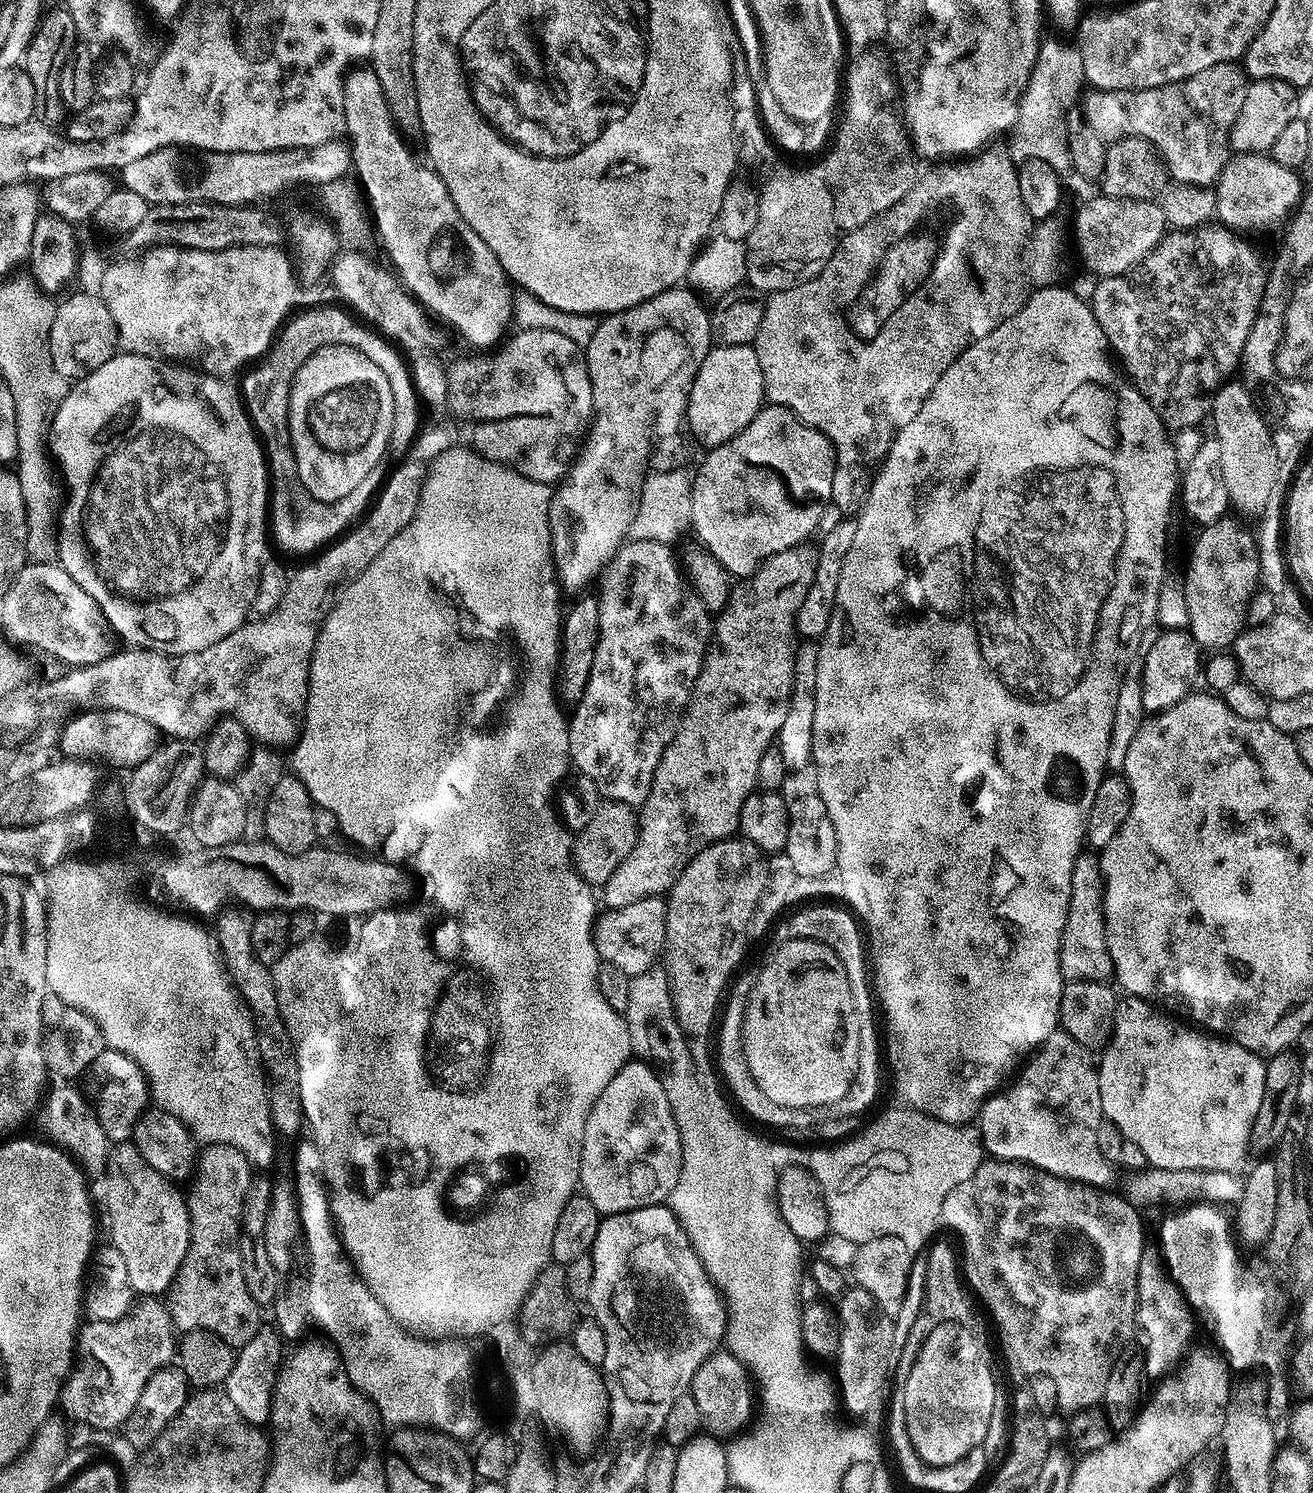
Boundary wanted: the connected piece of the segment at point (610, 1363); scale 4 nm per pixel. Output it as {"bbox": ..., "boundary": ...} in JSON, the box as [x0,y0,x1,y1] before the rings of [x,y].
{"bbox":[587,1204,726,1458],"boundary":[[[664,1204],[646,1206],[629,1212],[619,1212],[613,1216],[605,1216],[598,1226],[598,1234],[594,1238],[594,1246],[590,1253],[594,1262],[594,1282],[590,1282],[590,1294],[588,1295],[587,1307],[592,1307],[591,1315],[602,1326],[606,1334],[606,1358],[602,1365],[604,1385],[608,1391],[608,1427],[606,1438],[611,1440],[612,1448],[624,1448],[624,1456],[644,1456],[650,1458],[652,1449],[657,1443],[658,1437],[663,1433],[666,1414],[670,1414],[670,1406],[674,1398],[685,1395],[691,1389],[692,1379],[698,1370],[698,1366],[711,1354],[721,1347],[726,1336],[726,1309],[720,1292],[717,1291],[712,1280],[709,1279],[700,1259],[692,1249],[692,1244],[684,1234],[684,1228],[673,1214],[671,1207]]]}

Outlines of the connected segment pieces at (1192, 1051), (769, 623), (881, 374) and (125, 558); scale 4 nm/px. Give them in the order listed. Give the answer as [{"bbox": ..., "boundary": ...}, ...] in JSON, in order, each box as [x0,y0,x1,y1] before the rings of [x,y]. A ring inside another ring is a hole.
[{"bbox":[1098,995,1266,1172],"boundary":[[[1129,995],[1123,999],[1117,1003],[1112,1019],[1112,1039],[1098,1056],[1098,1090],[1102,1094],[1104,1119],[1114,1122],[1126,1140],[1142,1149],[1153,1169],[1161,1168],[1164,1172],[1230,1171],[1250,1150],[1248,1139],[1266,1090],[1265,1061],[1230,1039],[1205,1034],[1165,1014],[1149,1001]]]},{"bbox":[602,542,818,908],"boundary":[[[808,542],[798,544],[795,548],[782,550],[778,554],[774,554],[770,559],[764,561],[755,574],[741,579],[739,583],[733,587],[732,593],[728,595],[728,605],[715,617],[715,647],[705,655],[704,665],[700,667],[696,685],[693,686],[692,694],[688,697],[688,706],[684,709],[684,719],[680,721],[680,729],[676,731],[676,736],[670,742],[670,746],[666,746],[662,758],[658,762],[658,770],[654,770],[652,789],[646,798],[646,802],[638,812],[638,831],[636,833],[636,845],[634,846],[634,850],[630,850],[630,854],[626,854],[622,866],[618,866],[618,870],[614,870],[614,874],[610,874],[610,878],[602,885],[602,892],[604,892],[604,900],[606,902],[605,905],[607,905],[608,908],[630,906],[634,902],[646,900],[651,896],[663,897],[668,889],[672,887],[672,883],[680,877],[685,866],[688,865],[697,854],[702,850],[706,850],[712,844],[717,844],[721,840],[727,840],[737,835],[740,826],[740,811],[742,810],[742,806],[746,802],[746,798],[757,791],[758,788],[756,783],[756,779],[758,778],[758,762],[762,762],[762,754],[766,754],[766,750],[773,747],[779,730],[781,730],[782,724],[786,719],[797,651],[797,645],[795,643],[792,644],[793,637],[796,636],[796,615],[798,614],[798,606],[802,606],[802,602],[806,598],[806,590],[810,590],[810,582],[814,582],[814,574],[818,566],[818,558],[816,557],[817,549],[813,547],[813,545],[811,548],[810,545],[811,543]]]},{"bbox":[754,147,1034,514],"boundary":[[[985,147],[971,158],[941,163],[936,166],[941,168],[926,173],[924,177],[921,175],[908,189],[902,202],[898,202],[881,216],[875,216],[870,222],[866,222],[866,226],[847,233],[837,243],[830,262],[821,270],[819,276],[814,277],[813,280],[803,280],[800,284],[790,286],[781,292],[771,293],[767,297],[762,326],[754,341],[758,366],[762,366],[762,382],[767,403],[789,408],[804,424],[809,424],[811,428],[818,429],[822,434],[826,434],[826,438],[830,438],[836,451],[836,473],[832,483],[830,504],[841,514],[856,514],[863,508],[868,492],[872,489],[872,480],[876,477],[884,457],[888,455],[898,429],[905,420],[912,420],[914,414],[918,414],[922,402],[930,394],[930,390],[934,390],[938,378],[946,374],[949,366],[975,340],[986,338],[986,334],[993,332],[1003,320],[1008,320],[1024,304],[1026,256],[1023,256],[1023,252],[1028,240],[1030,244],[1030,237],[1034,232],[1034,219],[1022,202],[1018,186],[1018,164],[1012,160],[1007,147],[992,147]]]},{"bbox":[50,351,270,655],"boundary":[[[121,351],[112,356],[110,362],[102,362],[102,366],[98,366],[98,370],[86,378],[75,381],[55,414],[50,446],[57,463],[62,464],[68,486],[72,490],[66,512],[66,524],[72,536],[62,540],[61,567],[66,570],[66,574],[70,574],[70,578],[74,578],[74,582],[78,582],[78,586],[82,586],[82,590],[86,590],[86,594],[90,594],[90,598],[94,598],[94,602],[98,602],[113,629],[119,635],[124,634],[136,648],[156,649],[167,655],[204,650],[242,627],[253,611],[256,594],[260,590],[261,565],[266,560],[264,536],[266,540],[270,481],[261,438],[249,419],[243,399],[237,396],[237,389],[232,389],[221,377],[210,376],[179,362],[155,360],[149,356]],[[83,528],[84,536],[76,536]]]}]

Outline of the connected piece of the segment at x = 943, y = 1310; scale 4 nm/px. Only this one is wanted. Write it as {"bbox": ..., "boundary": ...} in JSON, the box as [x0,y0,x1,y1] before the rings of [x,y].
{"bbox":[890,1240,974,1390],"boundary":[[[938,1240],[927,1249],[928,1261],[924,1264],[924,1305],[921,1306],[920,1313],[913,1318],[912,1325],[908,1328],[908,1337],[905,1340],[903,1337],[894,1356],[894,1371],[891,1373],[890,1380],[893,1385],[896,1383],[896,1388],[900,1390],[906,1386],[906,1378],[910,1378],[910,1370],[918,1358],[922,1342],[930,1334],[930,1330],[934,1330],[934,1326],[951,1323],[971,1325],[974,1300],[962,1279],[957,1249],[955,1252],[946,1241]]]}

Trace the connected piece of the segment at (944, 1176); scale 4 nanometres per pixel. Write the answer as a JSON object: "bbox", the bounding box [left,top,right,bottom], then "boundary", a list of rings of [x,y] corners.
{"bbox":[802,1107,986,1250],"boundary":[[[899,1107],[886,1109],[877,1120],[870,1121],[845,1144],[837,1148],[812,1148],[802,1159],[803,1167],[820,1184],[831,1235],[849,1239],[856,1245],[890,1235],[902,1239],[911,1250],[923,1249],[933,1239],[932,1231],[936,1224],[941,1223],[942,1202],[946,1194],[954,1190],[958,1182],[966,1182],[966,1178],[970,1178],[974,1170],[984,1163],[986,1153],[975,1131],[964,1126],[943,1124],[914,1108]]]}

